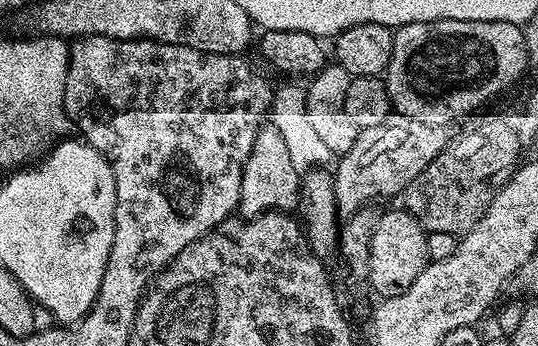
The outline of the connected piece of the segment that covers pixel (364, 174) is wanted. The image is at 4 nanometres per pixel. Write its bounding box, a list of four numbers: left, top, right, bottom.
[332,113,451,215]

